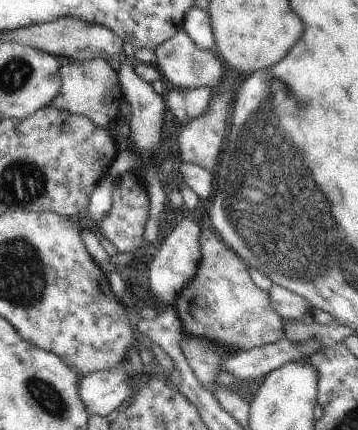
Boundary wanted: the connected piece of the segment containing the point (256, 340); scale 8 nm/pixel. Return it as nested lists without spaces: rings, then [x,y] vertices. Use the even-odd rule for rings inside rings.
[[[211,230],[200,233],[202,258],[196,276],[178,295],[178,309],[184,333],[196,338],[219,342],[235,355],[252,350],[285,337],[285,321],[271,307],[270,292],[259,289],[248,272],[248,265],[233,249]]]

